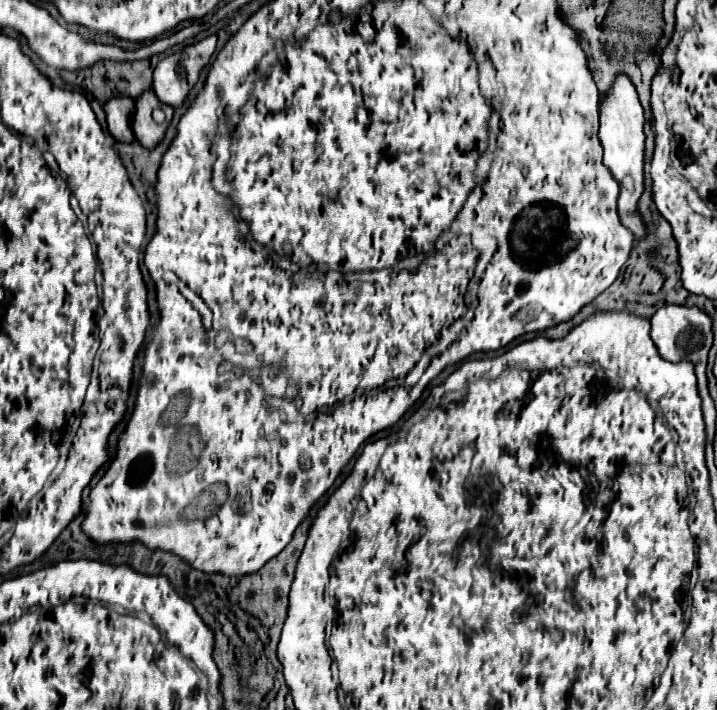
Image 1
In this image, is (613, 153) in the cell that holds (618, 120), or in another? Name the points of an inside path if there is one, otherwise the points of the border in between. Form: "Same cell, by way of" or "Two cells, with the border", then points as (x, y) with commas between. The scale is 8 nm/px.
Same cell, by way of (615, 137)

